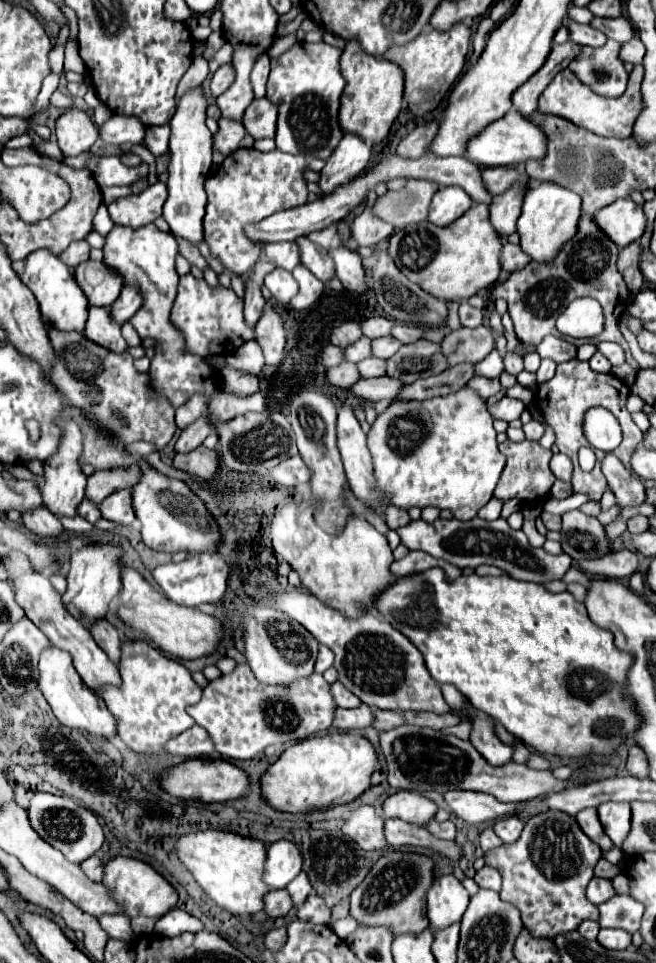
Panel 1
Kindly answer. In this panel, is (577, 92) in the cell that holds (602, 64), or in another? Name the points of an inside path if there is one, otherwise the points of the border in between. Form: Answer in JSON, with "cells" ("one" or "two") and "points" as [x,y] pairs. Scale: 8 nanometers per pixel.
{"cells":"two","points":[[569,68],[572,74],[583,85],[589,87],[591,91],[594,91],[597,95],[612,98],[621,97],[621,95],[625,94],[630,73]]}

